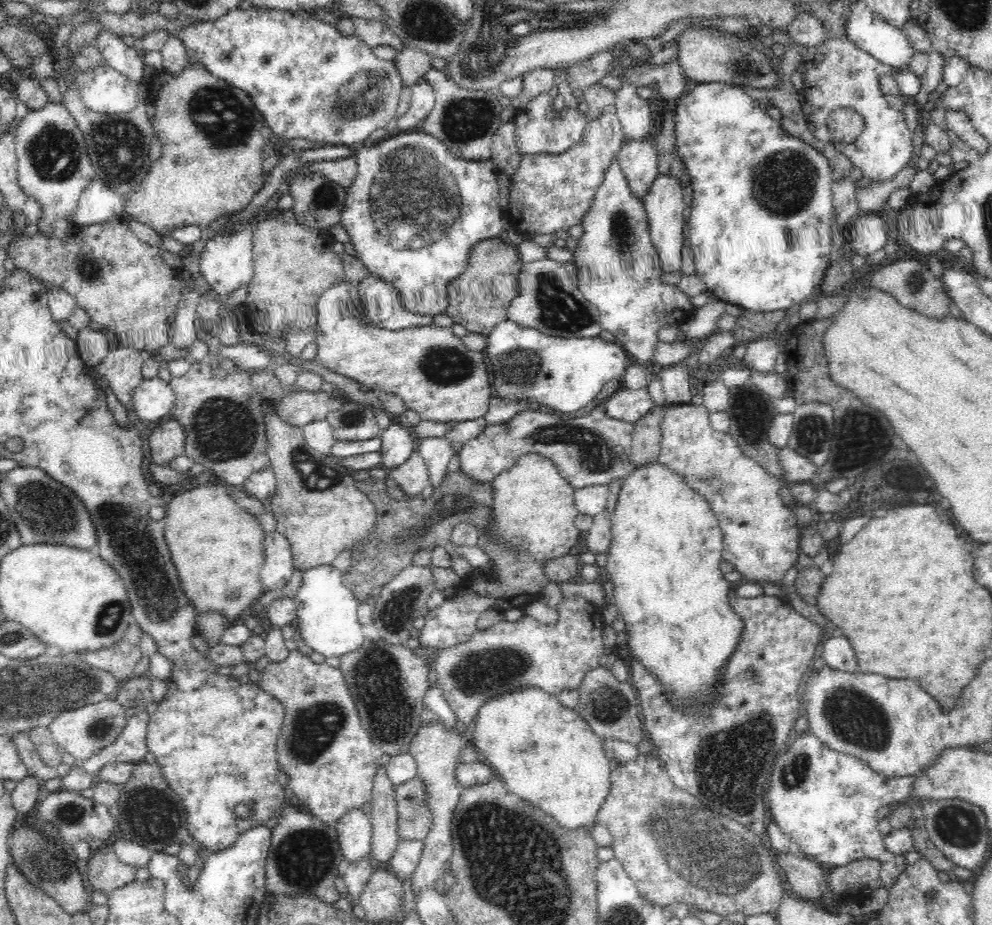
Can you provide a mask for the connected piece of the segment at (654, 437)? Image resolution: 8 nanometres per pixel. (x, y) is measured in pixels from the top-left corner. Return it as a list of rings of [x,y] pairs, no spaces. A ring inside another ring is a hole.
[[[654,405],[641,419],[634,423],[632,446],[628,456],[633,468],[656,461],[662,441],[661,425],[668,405]]]

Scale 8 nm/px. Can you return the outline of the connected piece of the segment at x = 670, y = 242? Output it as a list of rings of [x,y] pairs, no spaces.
[[[659,174],[652,186],[651,186],[651,189],[649,190],[649,193],[644,197],[642,198],[643,200],[643,205],[644,205],[644,208],[646,209],[646,214],[647,214],[647,221],[648,221],[648,226],[649,226],[649,229],[650,229],[650,238],[651,238],[651,246],[653,246],[654,250],[655,250],[655,254],[657,256],[657,260],[659,261],[659,268],[662,268],[662,272],[676,272],[676,271],[679,271],[682,273],[682,271],[680,270],[681,268],[681,264],[682,264],[682,253],[681,253],[681,250],[682,250],[682,246],[684,246],[684,226],[687,225],[687,221],[684,220],[684,210],[688,209],[685,207],[684,205],[684,198],[682,197],[682,185],[679,184],[678,180],[675,180],[674,177],[670,177],[670,176],[666,176],[666,175],[662,175],[662,174]]]

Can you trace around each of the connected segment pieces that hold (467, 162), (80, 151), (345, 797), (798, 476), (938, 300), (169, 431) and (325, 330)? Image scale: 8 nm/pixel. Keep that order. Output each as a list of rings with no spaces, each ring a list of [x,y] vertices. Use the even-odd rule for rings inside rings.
[[[418,129],[392,133],[386,139],[376,141],[370,147],[359,146],[356,150],[356,157],[357,175],[354,178],[354,182],[347,187],[346,200],[344,200],[342,216],[340,216],[340,224],[350,235],[350,242],[356,250],[356,257],[366,265],[366,268],[372,274],[377,274],[380,276],[380,279],[392,283],[397,290],[400,290],[401,302],[409,312],[430,315],[432,317],[444,313],[444,309],[449,308],[451,301],[449,286],[452,285],[452,282],[456,282],[458,276],[464,272],[466,265],[468,265],[466,260],[470,258],[470,252],[472,252],[473,246],[477,245],[480,241],[504,236],[502,224],[507,219],[507,216],[498,205],[498,181],[496,181],[498,180],[498,171],[495,168],[495,164],[491,159],[456,158],[450,153],[450,149],[442,144],[442,141]]]
[[[46,103],[44,108],[28,110],[25,117],[18,119],[14,144],[18,184],[24,194],[33,196],[42,207],[39,231],[53,230],[52,224],[58,218],[68,221],[74,214],[80,194],[96,176],[82,131],[68,107]]]
[[[295,649],[282,662],[268,663],[261,673],[260,682],[255,684],[278,700],[283,709],[279,732],[275,736],[279,771],[288,777],[287,788],[302,801],[302,806],[306,806],[306,813],[333,826],[349,809],[363,809],[364,804],[371,804],[377,776],[378,752],[362,725],[354,697],[350,696],[350,689],[340,669],[332,668],[325,662],[314,663],[310,657]]]
[[[789,446],[779,449],[778,456],[781,466],[781,478],[783,483],[787,485],[806,482],[817,471],[817,466],[812,464],[809,458],[800,456],[798,452],[792,450]]]
[[[920,258],[911,260],[898,259],[896,262],[892,262],[892,264],[878,268],[878,272],[869,274],[869,281],[872,282],[875,288],[889,291],[890,295],[894,296],[894,299],[902,304],[902,307],[913,308],[914,311],[921,312],[921,314],[928,318],[941,320],[944,319],[944,316],[950,310],[949,295],[943,288],[940,277],[934,275],[924,264],[926,262]]]
[[[167,417],[152,429],[149,436],[150,458],[156,464],[169,465],[173,458],[184,455],[186,432],[173,417]]]
[[[347,281],[332,283],[332,286],[319,296],[317,308],[317,354],[313,361],[318,365],[321,364],[333,373],[357,380],[377,394],[387,392],[400,396],[407,408],[415,410],[421,420],[453,425],[482,418],[486,414],[489,400],[493,397],[493,385],[485,352],[466,349],[462,338],[456,337],[451,328],[438,328],[433,324],[400,331],[374,327],[364,315],[357,286]]]

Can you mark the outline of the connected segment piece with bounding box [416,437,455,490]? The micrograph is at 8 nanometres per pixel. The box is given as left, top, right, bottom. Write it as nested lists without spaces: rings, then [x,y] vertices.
[[[422,438],[418,440],[417,451],[422,455],[430,473],[433,490],[438,488],[448,472],[448,462],[455,455],[452,445],[445,438]]]

